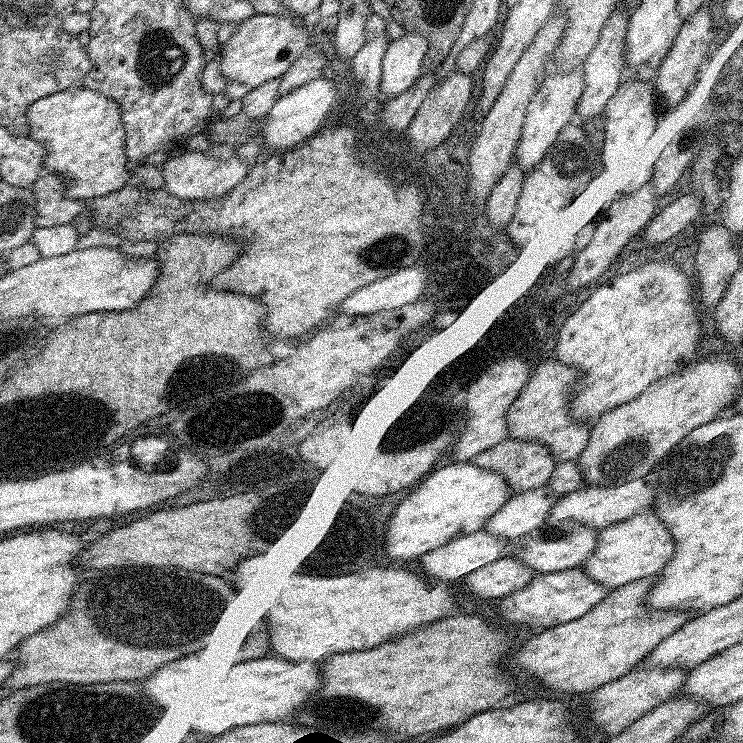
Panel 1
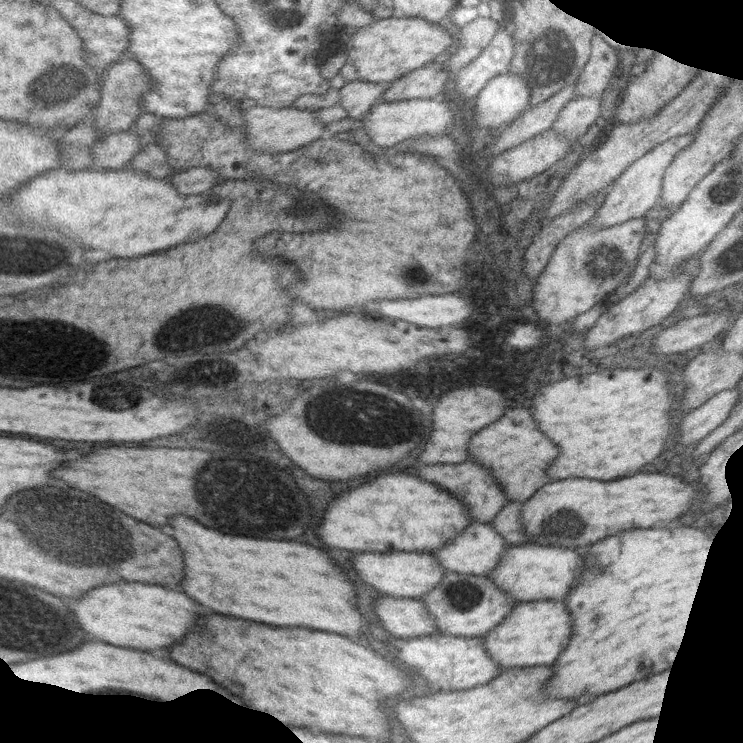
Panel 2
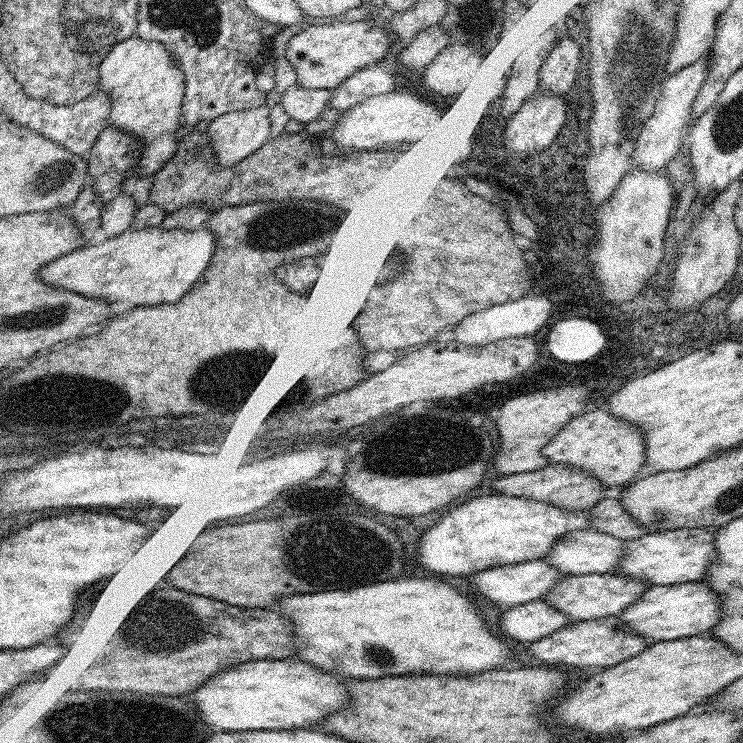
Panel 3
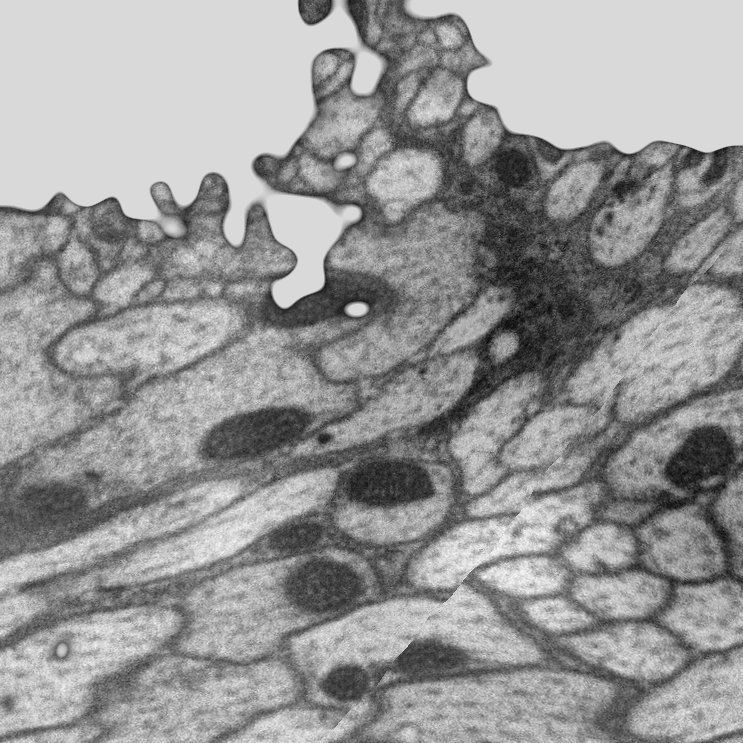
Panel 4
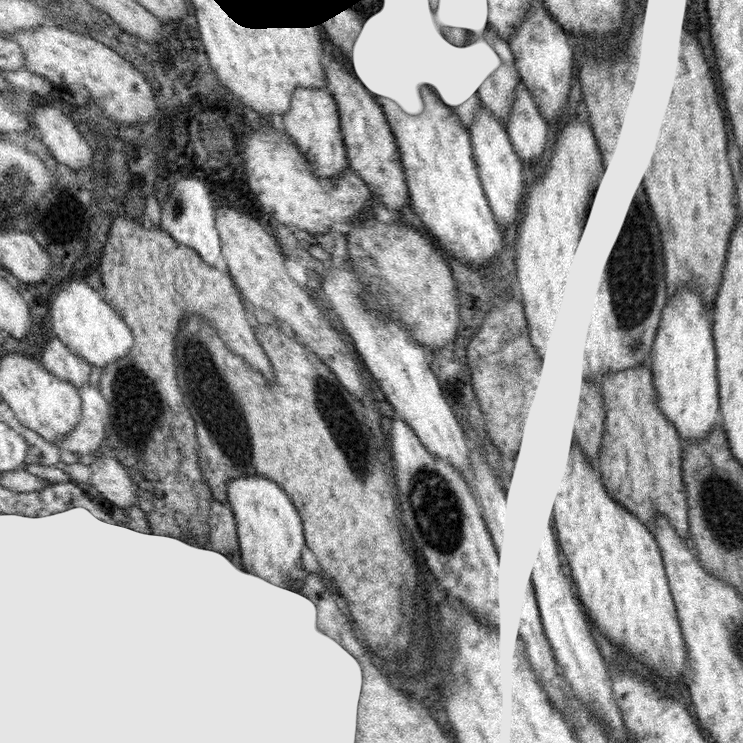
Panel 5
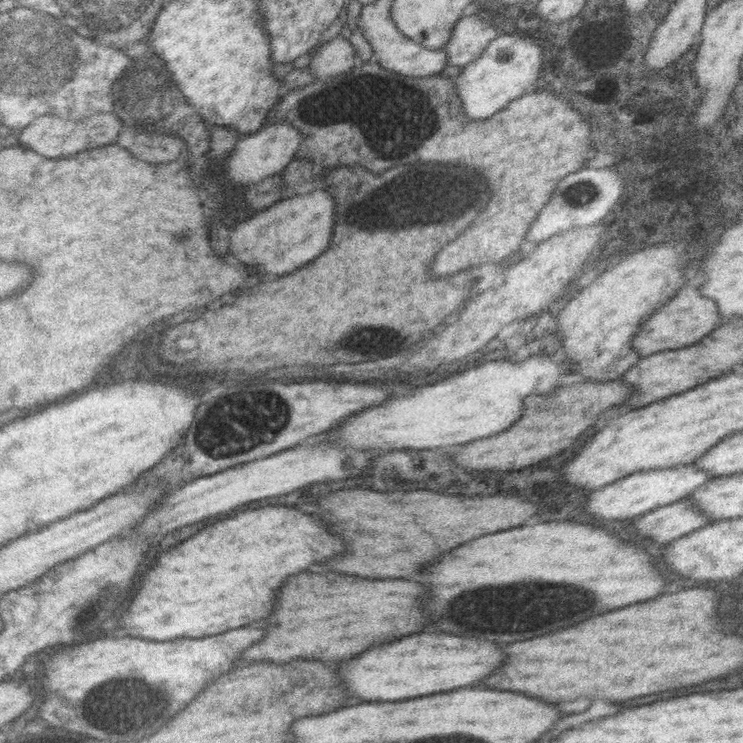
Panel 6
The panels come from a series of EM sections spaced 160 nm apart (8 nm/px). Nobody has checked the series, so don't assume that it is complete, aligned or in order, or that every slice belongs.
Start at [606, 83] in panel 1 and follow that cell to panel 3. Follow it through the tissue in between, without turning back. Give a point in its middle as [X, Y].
[733, 46]

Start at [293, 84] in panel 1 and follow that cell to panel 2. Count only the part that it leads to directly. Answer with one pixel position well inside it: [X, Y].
[430, 82]

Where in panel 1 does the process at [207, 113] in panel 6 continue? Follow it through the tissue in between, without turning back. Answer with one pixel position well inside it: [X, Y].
[81, 127]

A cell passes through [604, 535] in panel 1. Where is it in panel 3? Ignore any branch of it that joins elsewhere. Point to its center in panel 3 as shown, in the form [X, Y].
[670, 612]

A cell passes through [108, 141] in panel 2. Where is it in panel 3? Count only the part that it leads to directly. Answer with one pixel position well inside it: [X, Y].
[118, 218]

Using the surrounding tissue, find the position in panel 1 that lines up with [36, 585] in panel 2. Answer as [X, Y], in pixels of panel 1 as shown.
[138, 678]

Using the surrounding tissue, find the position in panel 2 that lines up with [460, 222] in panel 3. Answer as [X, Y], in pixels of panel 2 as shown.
[449, 208]

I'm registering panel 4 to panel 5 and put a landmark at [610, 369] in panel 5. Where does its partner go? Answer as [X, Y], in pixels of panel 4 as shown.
[334, 658]

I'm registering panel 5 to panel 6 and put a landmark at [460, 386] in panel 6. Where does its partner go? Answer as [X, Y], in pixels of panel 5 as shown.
[340, 301]

